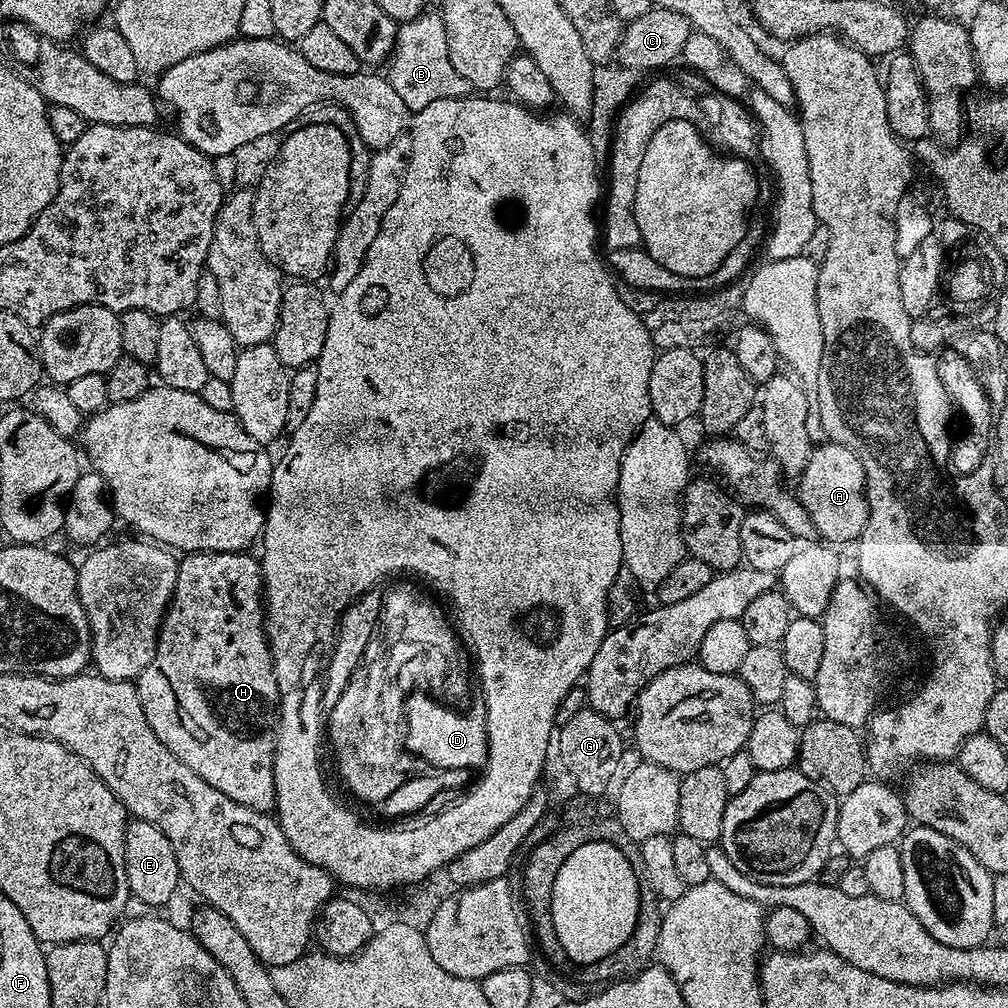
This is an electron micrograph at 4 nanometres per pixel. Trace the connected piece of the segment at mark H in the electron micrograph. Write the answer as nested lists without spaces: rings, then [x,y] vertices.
[[[193,552],[179,561],[178,578],[174,582],[172,601],[164,612],[164,620],[160,623],[160,633],[156,639],[154,658],[141,670],[134,683],[138,690],[138,698],[142,702],[142,714],[146,714],[146,722],[150,722],[150,730],[158,734],[162,746],[174,754],[202,782],[214,786],[214,790],[222,790],[226,798],[238,802],[242,806],[250,806],[255,812],[271,813],[276,806],[274,794],[274,754],[276,753],[276,725],[280,711],[280,681],[274,674],[272,651],[268,645],[268,634],[264,631],[264,605],[262,603],[262,581],[260,579],[260,561],[255,555],[242,552]]]

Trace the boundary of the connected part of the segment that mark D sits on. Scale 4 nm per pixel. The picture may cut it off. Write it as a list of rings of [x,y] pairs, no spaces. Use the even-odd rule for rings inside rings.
[[[416,690],[405,700],[404,725],[405,749],[430,762],[435,769],[474,770],[482,768],[488,761],[488,718],[483,709],[476,709],[472,716],[462,714],[433,695]]]

